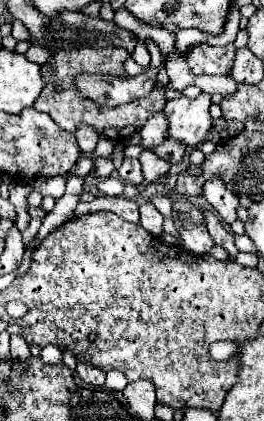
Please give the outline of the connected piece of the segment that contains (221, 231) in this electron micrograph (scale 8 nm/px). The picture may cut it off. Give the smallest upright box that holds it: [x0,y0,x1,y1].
[205,212,237,258]

